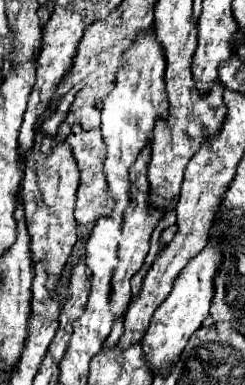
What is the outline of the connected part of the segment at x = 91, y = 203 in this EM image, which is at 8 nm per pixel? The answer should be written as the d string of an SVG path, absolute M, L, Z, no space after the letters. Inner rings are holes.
M72 125L72 133L66 137L66 143L70 145L72 155L74 155L76 163L78 163L78 171L80 171L78 197L76 197L76 205L74 205L74 219L76 219L78 225L90 225L96 219L100 219L100 217L110 213L110 209L106 207L108 191L106 191L106 179L104 179L104 171L102 171L102 161L104 161L106 145L102 143L100 129L82 131L80 125Z

